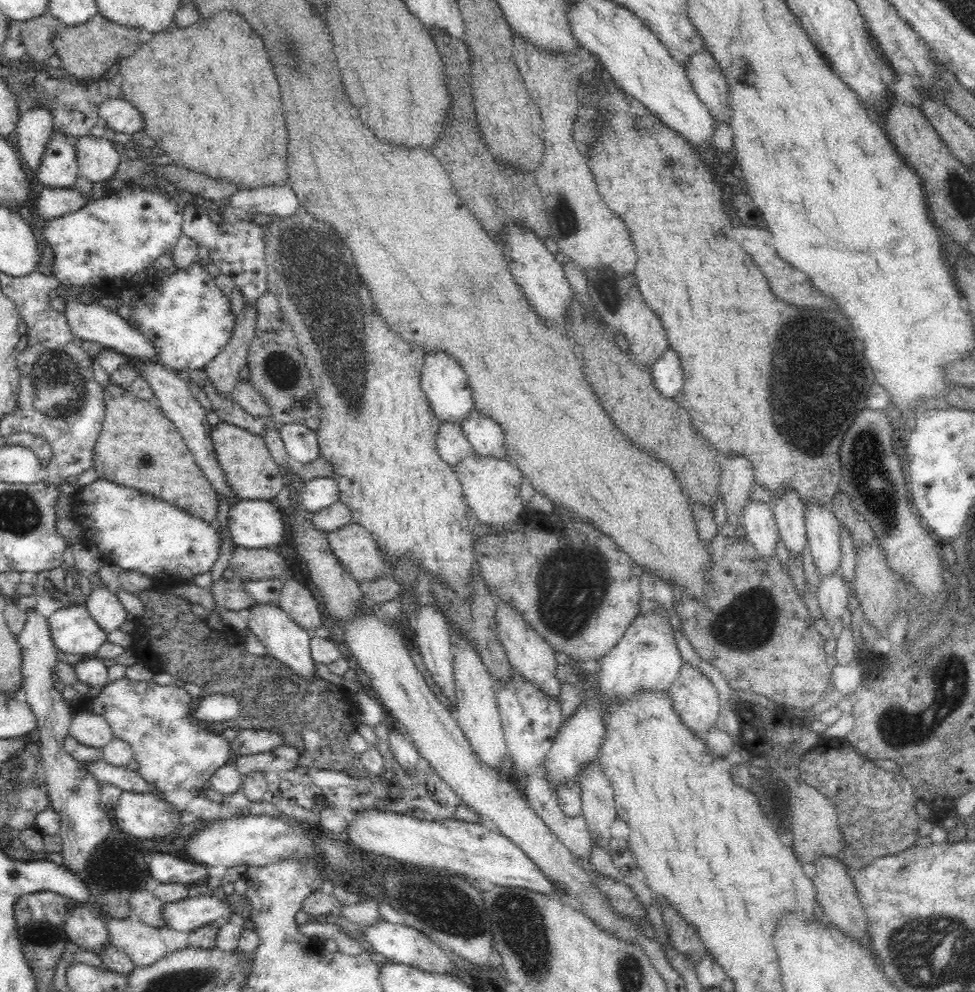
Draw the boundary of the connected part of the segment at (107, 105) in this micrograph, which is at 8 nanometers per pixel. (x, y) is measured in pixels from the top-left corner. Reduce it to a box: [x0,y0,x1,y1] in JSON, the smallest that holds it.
[99,96,144,134]

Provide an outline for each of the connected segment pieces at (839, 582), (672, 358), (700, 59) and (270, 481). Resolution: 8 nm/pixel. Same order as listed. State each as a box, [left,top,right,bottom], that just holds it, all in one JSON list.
[[817,572,849,627],[652,348,682,396],[682,50,730,124],[210,420,287,502]]

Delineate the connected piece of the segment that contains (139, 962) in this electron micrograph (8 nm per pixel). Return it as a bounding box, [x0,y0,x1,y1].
[106,919,169,967]

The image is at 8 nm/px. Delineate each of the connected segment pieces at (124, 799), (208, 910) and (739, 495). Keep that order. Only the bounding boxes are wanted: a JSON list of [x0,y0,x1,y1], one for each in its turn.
[[114,791,181,838],[162,894,232,932],[718,454,754,530]]

